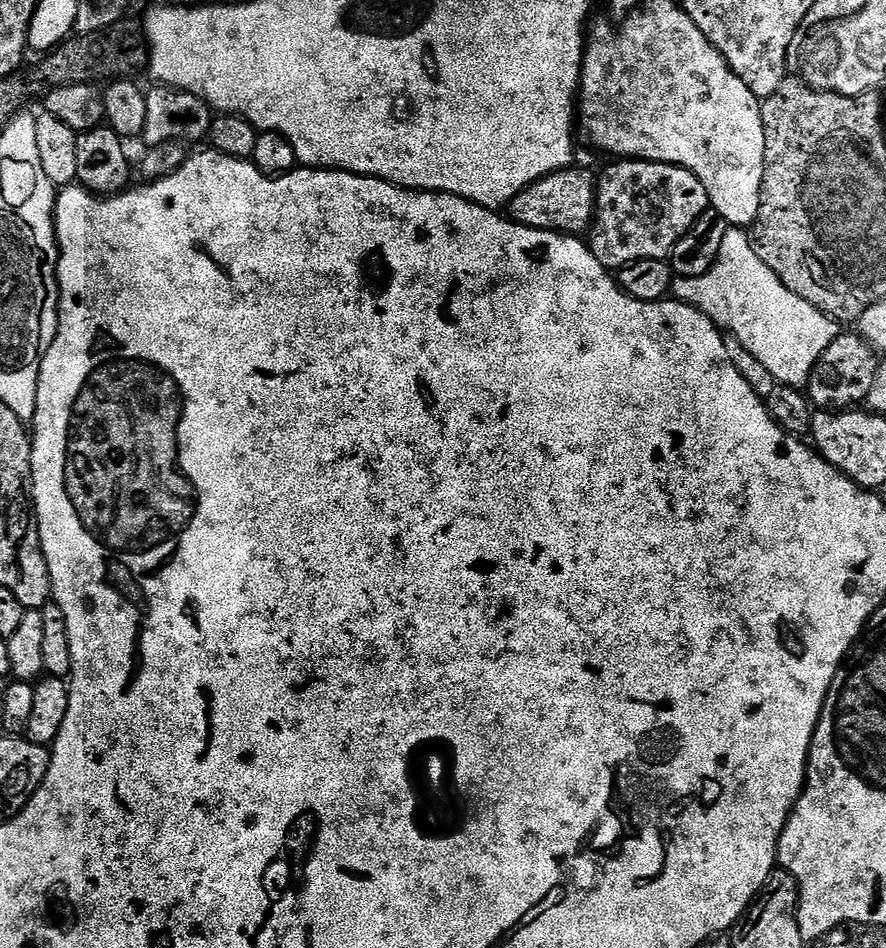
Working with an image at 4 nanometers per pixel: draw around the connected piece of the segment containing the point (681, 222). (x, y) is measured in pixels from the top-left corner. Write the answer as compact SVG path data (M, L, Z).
M617 159L604 173L599 173L596 182L596 214L590 229L594 258L609 270L619 270L639 260L668 260L676 243L709 207L706 186L690 170L673 164L655 164L652 160Z

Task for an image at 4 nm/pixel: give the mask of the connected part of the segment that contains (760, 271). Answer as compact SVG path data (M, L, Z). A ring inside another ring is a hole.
M728 227L714 266L698 278L673 279L671 295L709 316L717 328L736 336L770 370L777 384L803 389L826 346L841 335L841 325L788 289L778 274L754 254L752 241L745 229Z

